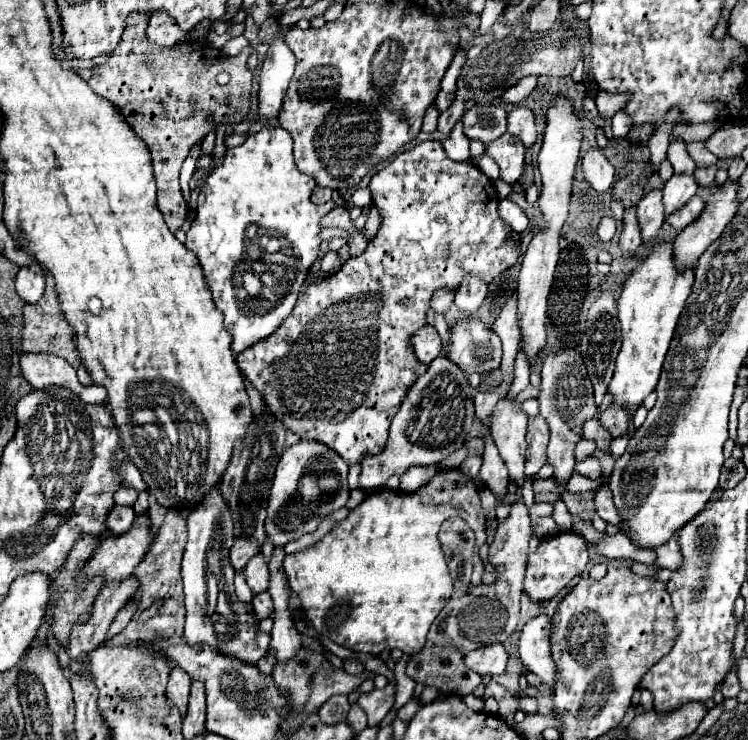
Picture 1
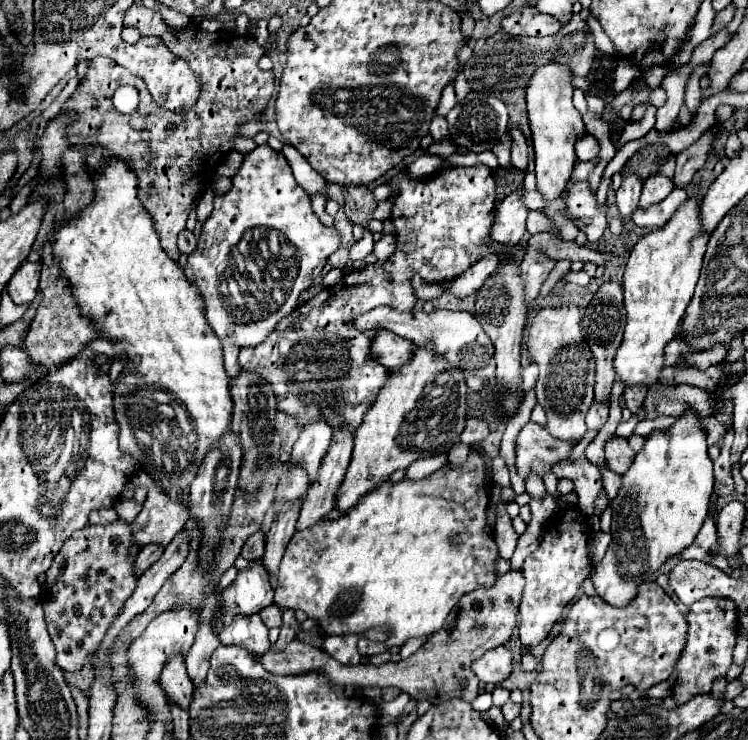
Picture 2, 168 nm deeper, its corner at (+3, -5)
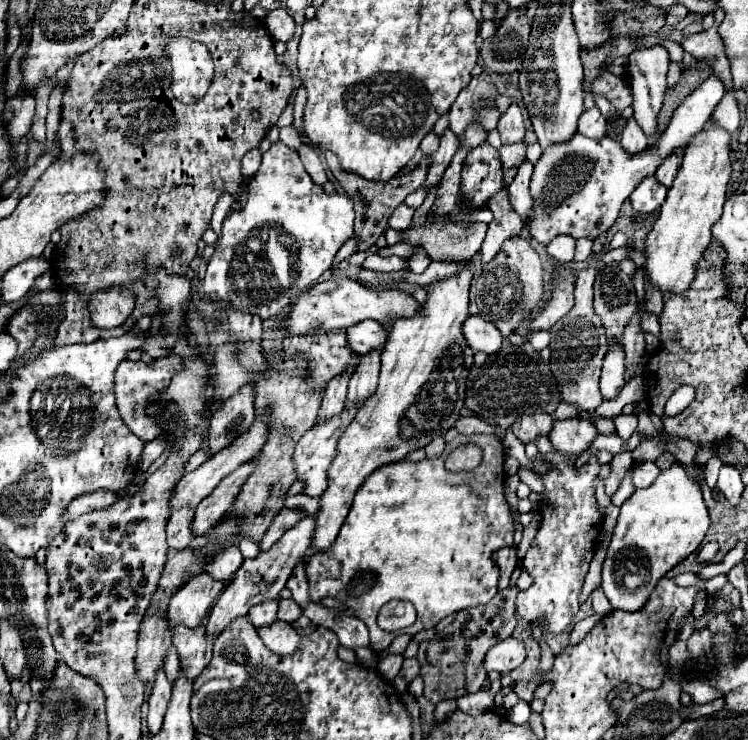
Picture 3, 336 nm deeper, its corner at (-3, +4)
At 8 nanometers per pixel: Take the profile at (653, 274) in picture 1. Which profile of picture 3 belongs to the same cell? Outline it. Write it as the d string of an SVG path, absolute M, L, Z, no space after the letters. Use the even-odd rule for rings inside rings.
M706 124L706 130L690 142L684 150L682 166L674 184L668 188L668 196L662 204L660 216L644 242L644 272L652 286L662 294L682 296L696 276L696 266L712 242L710 228L720 220L722 206L726 202L728 182L732 174L730 160L730 134L718 126Z

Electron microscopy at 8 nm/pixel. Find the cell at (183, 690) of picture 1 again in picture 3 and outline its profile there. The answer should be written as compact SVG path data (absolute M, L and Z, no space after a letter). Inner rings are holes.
M176 626L172 642L180 658L182 674L188 680L196 680L212 658L212 644L206 646L206 638L202 638L202 626L194 630L186 626Z

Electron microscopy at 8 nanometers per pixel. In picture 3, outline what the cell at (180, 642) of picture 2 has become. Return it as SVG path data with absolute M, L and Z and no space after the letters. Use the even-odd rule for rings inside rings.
M200 574L182 586L174 598L170 598L166 610L166 622L170 628L184 624L188 628L196 628L208 614L210 606L216 602L224 582L210 578L210 574Z

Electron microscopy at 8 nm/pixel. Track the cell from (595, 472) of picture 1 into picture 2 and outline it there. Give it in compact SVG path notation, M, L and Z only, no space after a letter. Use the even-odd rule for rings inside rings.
M598 467L600 469L601 474L601 482L604 483L604 487L606 487L606 491L608 491L608 497L610 497L610 501L612 499L616 499L616 495L618 495L618 491L620 491L620 483L622 483L622 477L618 475L618 473L614 473L614 471L610 470L607 467Z

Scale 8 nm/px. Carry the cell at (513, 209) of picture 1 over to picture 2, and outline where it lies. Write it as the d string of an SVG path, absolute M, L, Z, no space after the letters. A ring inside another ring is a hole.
M522 189L512 191L498 207L496 221L492 227L492 241L496 243L518 243L526 233L528 207L522 203Z

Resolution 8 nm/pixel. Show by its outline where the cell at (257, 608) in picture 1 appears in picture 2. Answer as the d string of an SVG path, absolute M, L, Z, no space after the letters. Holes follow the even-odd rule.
M270 605L266 607L262 613L260 613L262 621L266 627L282 627L282 611L276 607L276 605Z

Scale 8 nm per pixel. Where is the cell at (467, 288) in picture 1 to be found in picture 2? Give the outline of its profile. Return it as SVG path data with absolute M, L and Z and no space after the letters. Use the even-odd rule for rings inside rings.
M492 251L492 255L484 255L484 259L480 259L480 263L474 263L468 271L464 271L464 275L460 275L452 281L452 293L460 299L468 297L470 293L474 293L476 289L482 287L486 277L490 273L494 273L498 265L500 265L500 255L496 255L496 251Z

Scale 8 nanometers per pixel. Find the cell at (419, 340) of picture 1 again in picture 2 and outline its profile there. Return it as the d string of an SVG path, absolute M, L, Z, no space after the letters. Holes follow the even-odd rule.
M378 331L372 337L372 359L380 365L388 367L388 371L396 371L398 367L410 363L412 359L412 341L392 335L390 331Z

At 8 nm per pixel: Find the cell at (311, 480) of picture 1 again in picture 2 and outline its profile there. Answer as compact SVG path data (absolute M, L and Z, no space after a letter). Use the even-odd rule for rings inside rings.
M316 421L304 425L298 441L294 443L292 463L296 463L296 467L300 463L300 467L308 471L312 481L316 479L322 457L330 447L330 437L332 437L332 427L328 427L328 423L324 421Z

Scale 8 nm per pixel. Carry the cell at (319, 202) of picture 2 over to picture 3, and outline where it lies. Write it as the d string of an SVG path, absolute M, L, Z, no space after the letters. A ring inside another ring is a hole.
M302 144L302 146L298 148L298 154L300 154L300 158L302 158L302 162L304 162L306 172L310 174L310 178L312 178L316 184L324 186L324 184L328 182L328 176L326 176L326 170L324 170L322 162L320 162L318 152L312 150L308 144Z

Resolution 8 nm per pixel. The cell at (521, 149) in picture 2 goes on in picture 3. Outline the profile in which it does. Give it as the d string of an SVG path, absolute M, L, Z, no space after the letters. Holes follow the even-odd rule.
M514 142L510 146L502 146L498 152L500 152L500 160L502 160L502 170L504 170L504 182L508 186L514 180L518 166L526 160L526 144Z

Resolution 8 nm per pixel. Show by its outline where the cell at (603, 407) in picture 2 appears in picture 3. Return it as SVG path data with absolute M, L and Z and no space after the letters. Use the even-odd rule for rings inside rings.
M614 346L614 350L608 350L602 366L602 378L600 378L600 394L604 400L614 400L622 386L622 346Z

